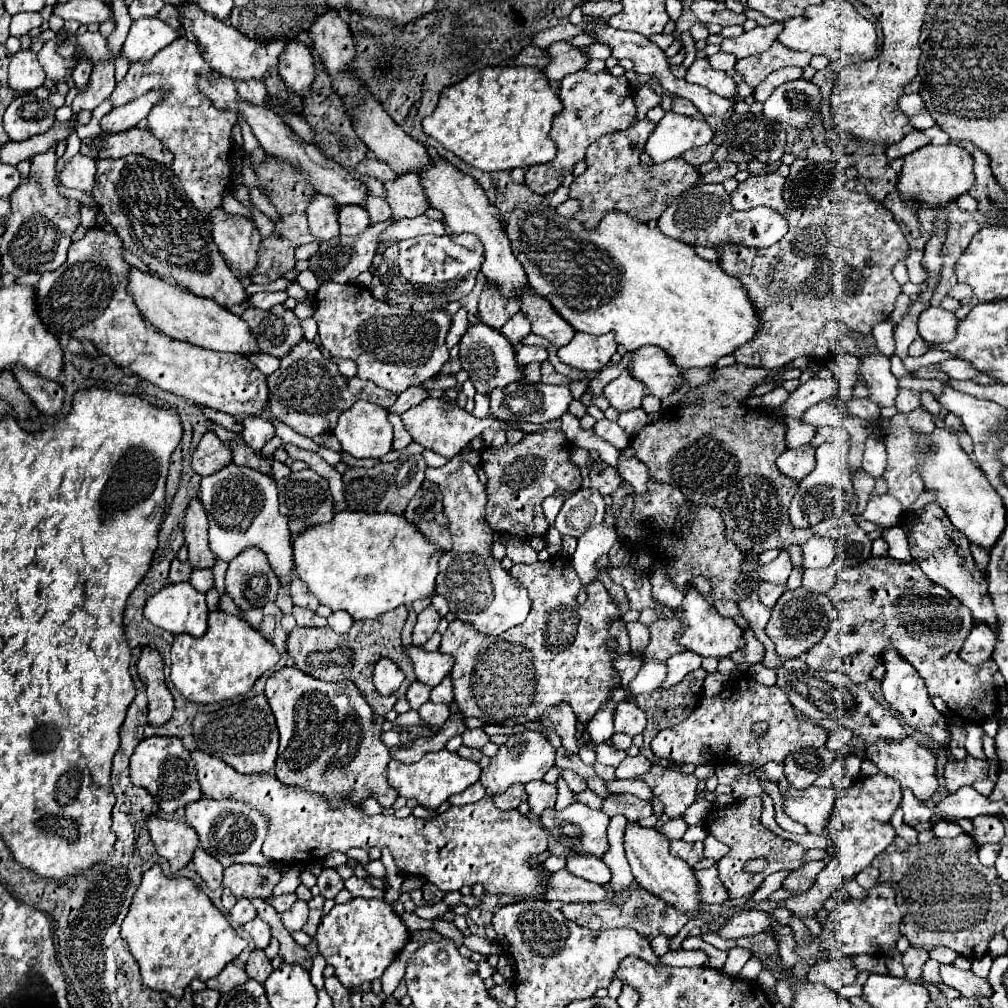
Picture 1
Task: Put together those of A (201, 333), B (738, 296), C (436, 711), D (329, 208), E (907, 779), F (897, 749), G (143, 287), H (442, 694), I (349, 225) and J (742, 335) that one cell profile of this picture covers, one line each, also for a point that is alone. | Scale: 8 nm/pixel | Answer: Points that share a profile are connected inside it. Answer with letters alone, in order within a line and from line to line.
A G
B J
C
D
E F
H
I

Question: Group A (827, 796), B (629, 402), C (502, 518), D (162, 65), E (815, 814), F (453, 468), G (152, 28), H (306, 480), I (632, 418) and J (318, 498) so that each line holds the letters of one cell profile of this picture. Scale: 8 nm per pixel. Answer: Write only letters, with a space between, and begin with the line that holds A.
A E
B
C
D
F
G
H J
I

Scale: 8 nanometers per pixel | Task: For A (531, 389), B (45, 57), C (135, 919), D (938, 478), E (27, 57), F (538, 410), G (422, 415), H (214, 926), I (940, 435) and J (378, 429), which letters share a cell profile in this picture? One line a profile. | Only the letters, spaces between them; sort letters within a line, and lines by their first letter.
A F
B
C H
D I
E
G
J

